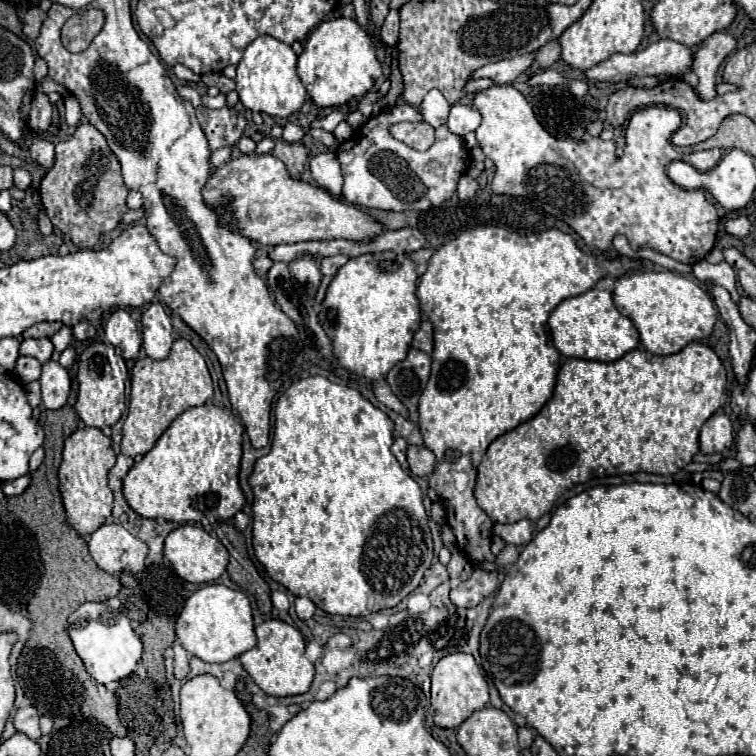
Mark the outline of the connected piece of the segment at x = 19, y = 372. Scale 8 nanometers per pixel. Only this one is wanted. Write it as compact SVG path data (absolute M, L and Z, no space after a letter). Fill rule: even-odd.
M20 356L20 358L16 360L14 372L16 372L16 376L18 376L24 384L30 384L30 382L34 382L34 380L40 378L40 374L42 374L42 364L40 364L36 358L32 358L32 356Z

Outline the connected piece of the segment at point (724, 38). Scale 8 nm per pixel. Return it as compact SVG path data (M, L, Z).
M714 32L704 46L694 54L692 72L698 76L698 86L694 88L702 100L716 98L716 74L720 64L728 54L736 50L736 38L726 32Z

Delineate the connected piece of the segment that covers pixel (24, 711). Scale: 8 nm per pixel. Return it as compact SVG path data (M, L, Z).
M26 706L26 708L18 708L16 718L14 718L14 726L18 732L26 734L32 740L38 740L42 736L40 732L40 714L34 706Z

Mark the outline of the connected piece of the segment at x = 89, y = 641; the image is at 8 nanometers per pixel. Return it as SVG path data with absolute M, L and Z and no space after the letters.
M86 602L76 612L70 614L68 622L70 622L68 632L70 632L72 644L78 652L78 656L82 658L88 674L96 682L108 684L108 682L122 680L122 678L134 674L136 664L142 656L142 642L136 636L134 628L130 624L130 618L124 612L114 610L102 602Z

